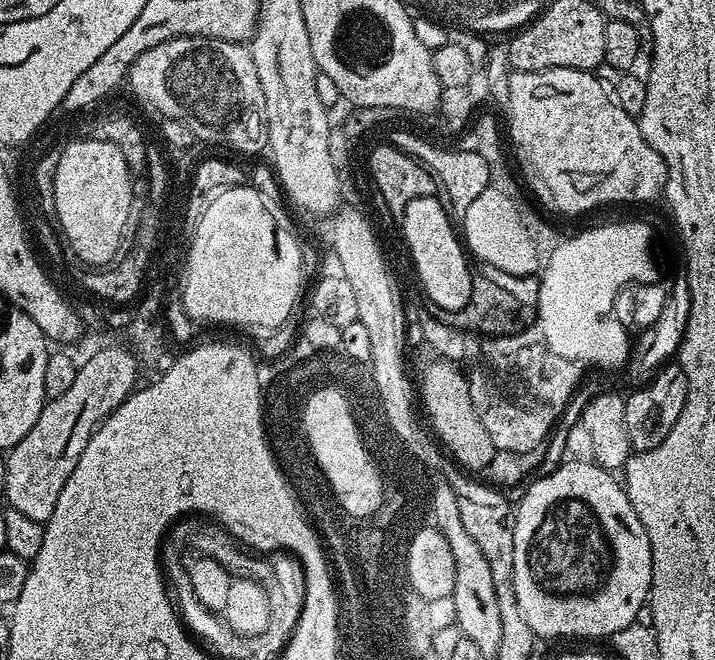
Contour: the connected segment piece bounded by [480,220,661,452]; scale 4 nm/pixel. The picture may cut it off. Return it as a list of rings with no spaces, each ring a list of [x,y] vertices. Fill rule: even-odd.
[[[620,220],[617,224],[600,224],[597,228],[588,228],[569,240],[564,240],[549,256],[542,268],[547,273],[544,282],[543,308],[540,311],[539,324],[527,326],[531,332],[536,332],[536,348],[540,348],[540,340],[548,340],[552,344],[552,352],[560,356],[556,360],[556,368],[564,368],[564,376],[560,380],[552,380],[548,384],[548,360],[512,360],[512,384],[516,384],[516,391],[510,391],[506,398],[490,398],[480,408],[484,408],[482,425],[486,426],[486,434],[490,434],[494,446],[498,450],[511,452],[525,452],[534,450],[534,446],[544,444],[552,435],[557,420],[564,413],[577,384],[581,383],[586,370],[595,368],[620,368],[629,363],[628,340],[629,331],[621,331],[616,324],[600,324],[600,312],[592,312],[592,316],[580,316],[580,312],[568,312],[568,316],[548,316],[548,308],[608,308],[608,300],[616,292],[617,285],[625,287],[632,285],[656,284],[661,279],[660,268],[656,265],[656,256],[652,253],[652,228],[640,220]]]

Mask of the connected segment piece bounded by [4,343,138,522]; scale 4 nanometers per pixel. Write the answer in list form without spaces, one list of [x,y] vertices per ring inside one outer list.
[[[109,343],[98,350],[90,362],[77,367],[74,386],[70,386],[66,394],[48,400],[30,434],[7,453],[4,492],[8,495],[7,503],[18,510],[18,514],[26,514],[26,518],[41,522],[48,521],[50,514],[54,514],[54,502],[58,502],[66,478],[74,474],[74,466],[78,466],[78,458],[82,458],[82,450],[86,450],[89,438],[137,387],[137,354],[131,347],[123,346]]]

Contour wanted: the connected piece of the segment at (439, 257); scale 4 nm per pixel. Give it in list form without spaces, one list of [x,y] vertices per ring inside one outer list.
[[[436,196],[414,198],[414,202],[406,206],[402,217],[404,240],[408,243],[412,264],[416,267],[414,276],[423,295],[425,292],[425,297],[442,310],[456,312],[461,311],[470,298],[474,272],[472,268],[468,269],[469,257],[457,229],[455,232],[448,221],[449,209],[443,203],[440,205],[438,201]]]

